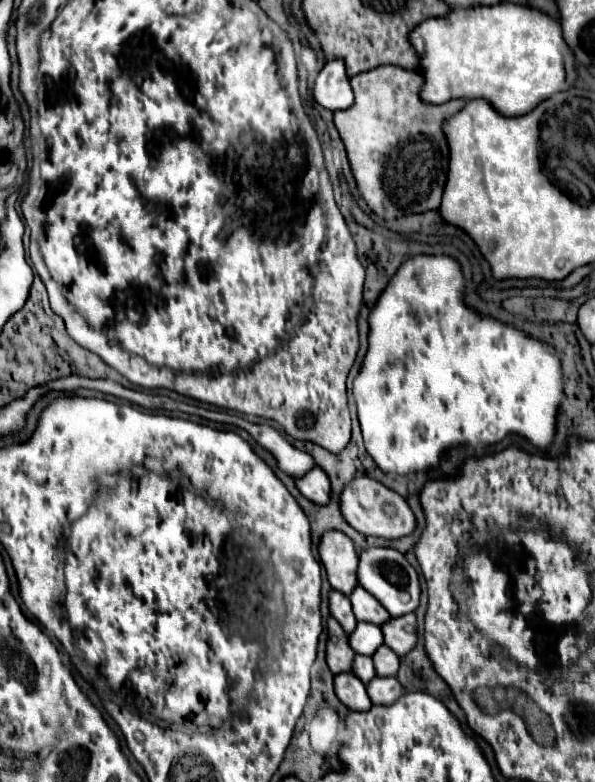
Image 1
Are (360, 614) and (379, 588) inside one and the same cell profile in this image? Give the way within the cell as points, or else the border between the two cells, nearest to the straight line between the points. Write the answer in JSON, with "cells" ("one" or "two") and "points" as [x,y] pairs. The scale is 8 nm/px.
{"cells":"two","points":[[358,586],[361,586],[366,592],[371,593],[371,595],[377,601],[379,601],[380,606],[383,606],[384,610],[388,611],[390,617]]}

